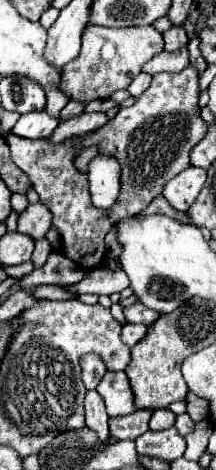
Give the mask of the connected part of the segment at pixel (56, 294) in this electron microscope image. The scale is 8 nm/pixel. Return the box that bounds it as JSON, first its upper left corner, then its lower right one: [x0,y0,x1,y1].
[32,285,74,300]

